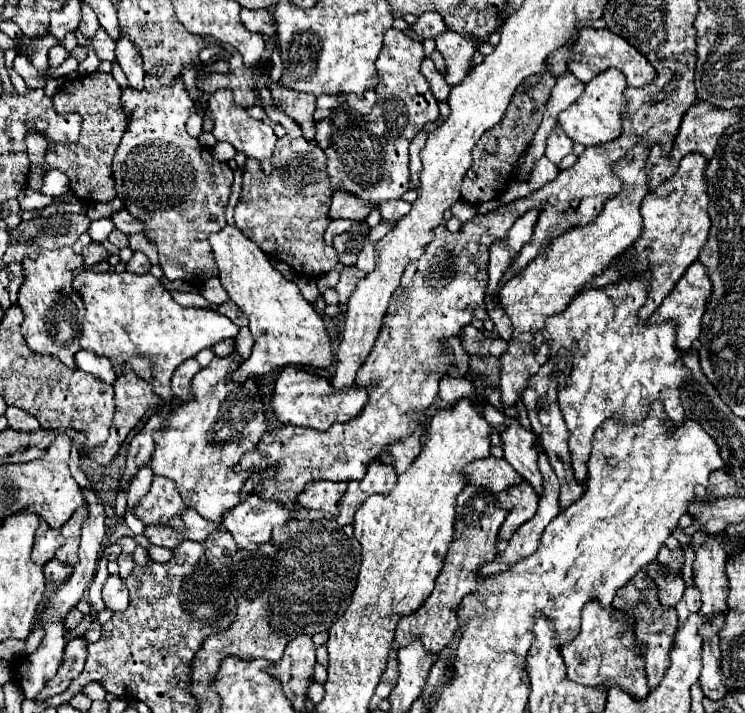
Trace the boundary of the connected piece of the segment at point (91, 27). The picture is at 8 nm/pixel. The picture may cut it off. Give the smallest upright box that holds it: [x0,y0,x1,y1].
[79,1,99,39]

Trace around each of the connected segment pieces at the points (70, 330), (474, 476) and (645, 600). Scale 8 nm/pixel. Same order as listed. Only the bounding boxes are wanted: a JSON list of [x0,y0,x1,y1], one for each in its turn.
[[17,247,85,367],[465,457,521,493],[613,573,677,687]]

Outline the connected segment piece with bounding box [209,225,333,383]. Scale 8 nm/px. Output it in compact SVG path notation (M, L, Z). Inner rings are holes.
M227 225L221 231L211 233L209 243L213 247L221 285L249 317L249 329L255 337L249 361L231 373L231 381L243 383L249 377L261 377L287 365L311 365L317 369L331 367L333 353L323 317L309 301L305 301L299 287L293 281L287 281L269 263L267 255L237 227Z

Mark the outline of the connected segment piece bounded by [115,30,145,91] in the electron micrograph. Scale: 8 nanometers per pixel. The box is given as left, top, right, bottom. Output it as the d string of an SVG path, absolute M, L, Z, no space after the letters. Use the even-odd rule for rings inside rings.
M122 30L119 41L116 41L115 54L117 63L121 65L125 77L129 79L129 85L139 91L143 87L143 77L145 77L141 55Z

